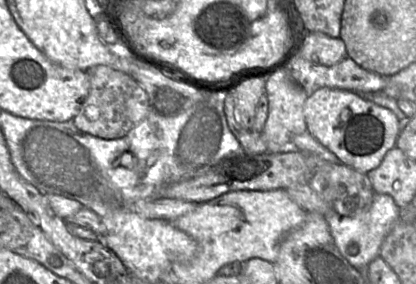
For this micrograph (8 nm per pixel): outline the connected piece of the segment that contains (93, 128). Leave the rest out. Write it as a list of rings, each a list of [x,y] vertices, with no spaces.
[[[96,65],[86,70],[90,82],[90,92],[78,114],[74,125],[81,131],[103,139],[125,137],[150,111],[148,96],[143,87],[130,75],[106,65]]]

